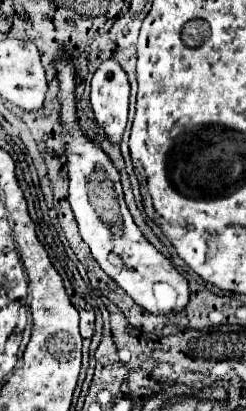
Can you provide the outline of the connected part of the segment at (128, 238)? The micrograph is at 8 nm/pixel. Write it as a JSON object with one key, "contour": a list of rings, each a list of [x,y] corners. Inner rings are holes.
{"contour":[[[63,49],[54,65],[59,80],[59,119],[67,135],[69,203],[77,217],[83,241],[89,245],[99,267],[143,309],[155,315],[181,311],[189,303],[187,279],[139,231],[125,205],[119,171],[111,163],[109,155],[81,131],[75,105],[75,67],[71,51]]]}

